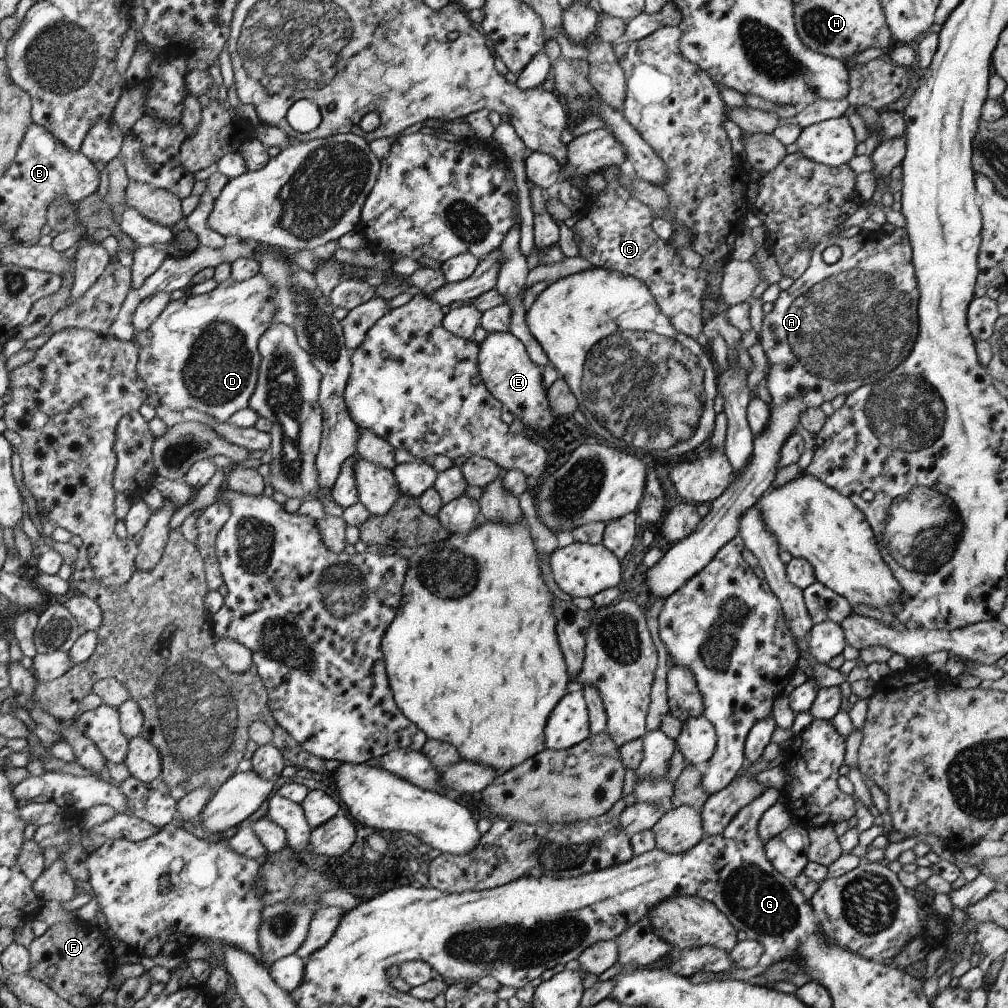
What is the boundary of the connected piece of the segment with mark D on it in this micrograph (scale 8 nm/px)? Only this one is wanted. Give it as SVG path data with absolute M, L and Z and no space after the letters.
M260 272L245 281L229 277L208 293L170 301L146 330L132 338L139 350L137 372L148 388L146 404L173 411L194 409L220 422L248 407L260 376L260 338L274 323L276 312L276 292L269 278Z

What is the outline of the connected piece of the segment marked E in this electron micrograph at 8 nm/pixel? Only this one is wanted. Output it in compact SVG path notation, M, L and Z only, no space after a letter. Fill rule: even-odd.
M512 333L489 334L479 344L478 362L480 376L488 392L499 400L503 404L504 410L511 412L516 420L522 421L525 426L530 426L536 431L546 430L556 420L557 415L548 400L547 390L542 387L542 368L532 362L522 341Z

